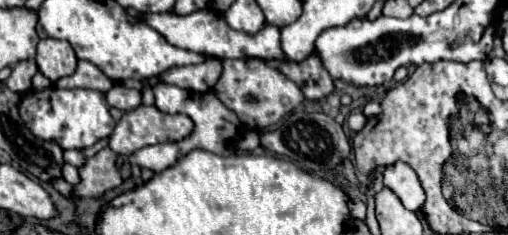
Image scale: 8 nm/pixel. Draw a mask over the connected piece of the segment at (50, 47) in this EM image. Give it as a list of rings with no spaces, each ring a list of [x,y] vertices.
[[[46,38],[38,42],[36,52],[36,64],[38,70],[52,82],[74,74],[74,68],[78,64],[78,58],[74,54],[74,48],[66,40],[54,40]]]

